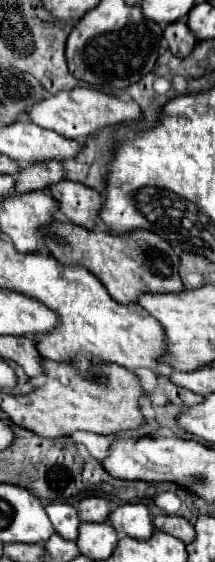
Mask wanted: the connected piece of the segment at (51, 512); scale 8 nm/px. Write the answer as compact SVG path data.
M54 502L46 506L46 514L50 518L50 522L54 524L54 530L58 534L62 534L62 538L66 540L76 540L78 538L78 528L80 528L80 518L78 518L78 510L72 504L66 502Z

